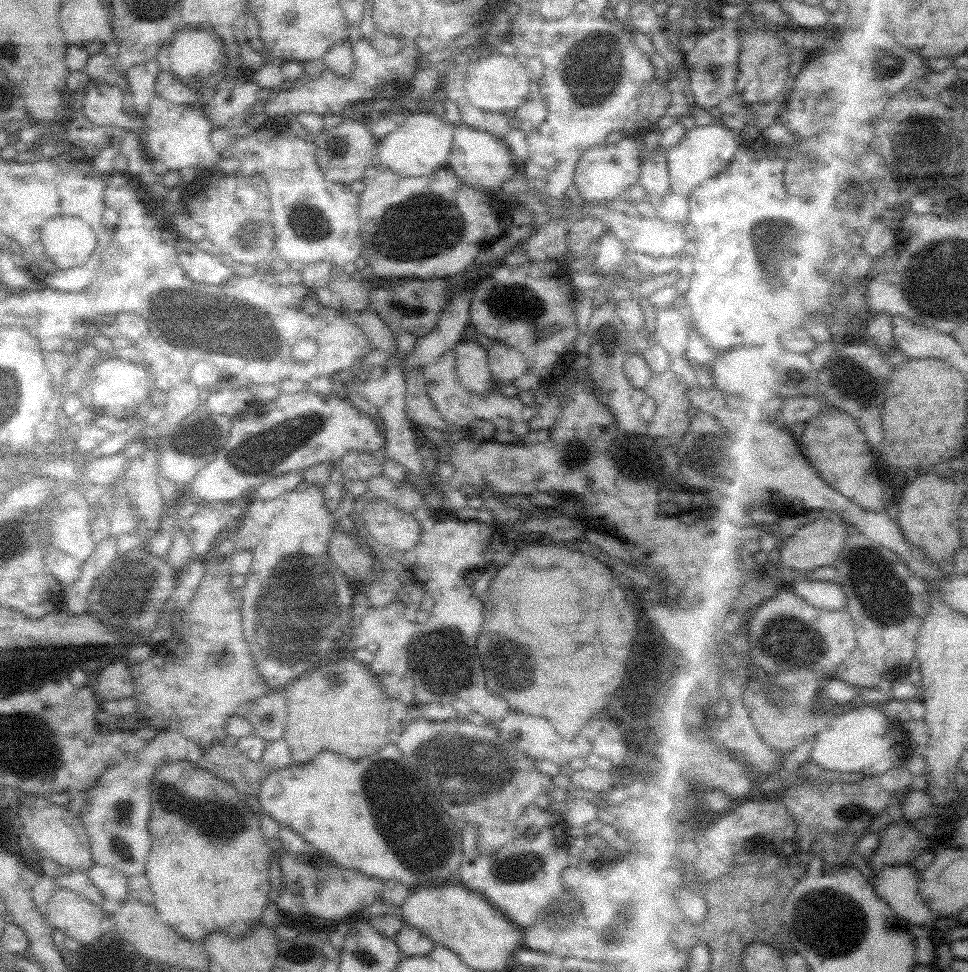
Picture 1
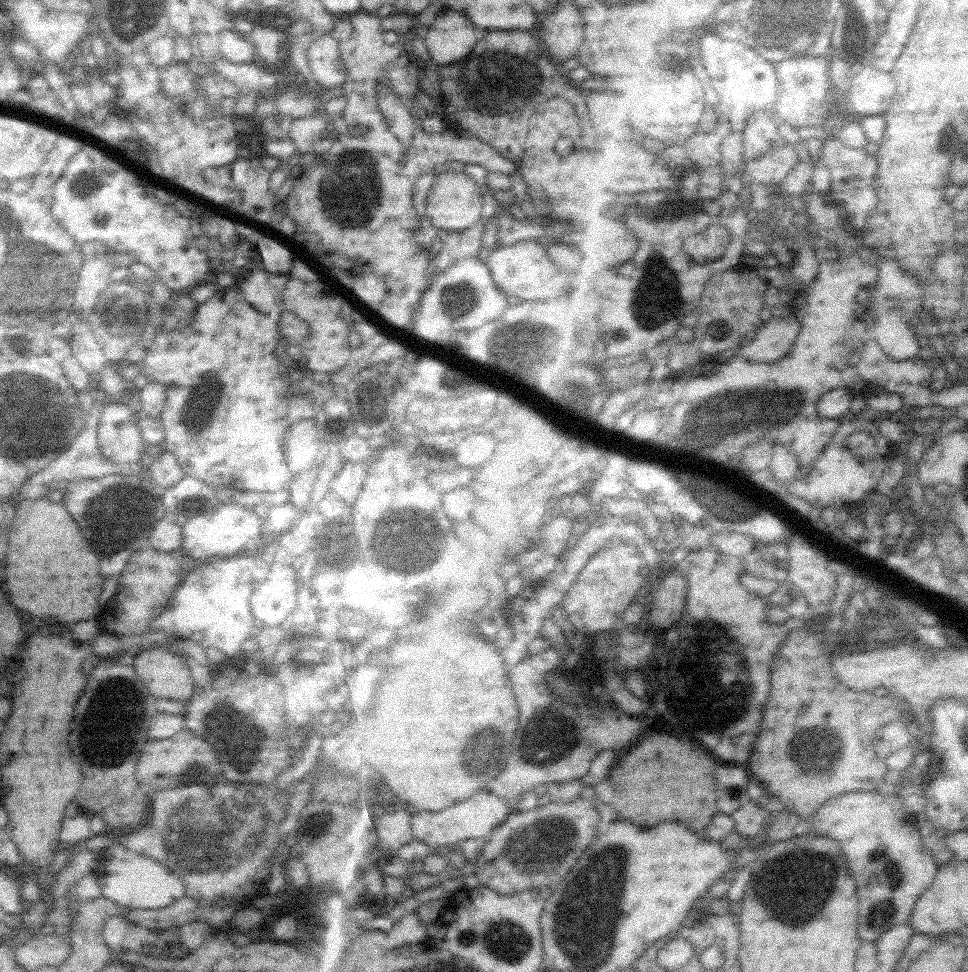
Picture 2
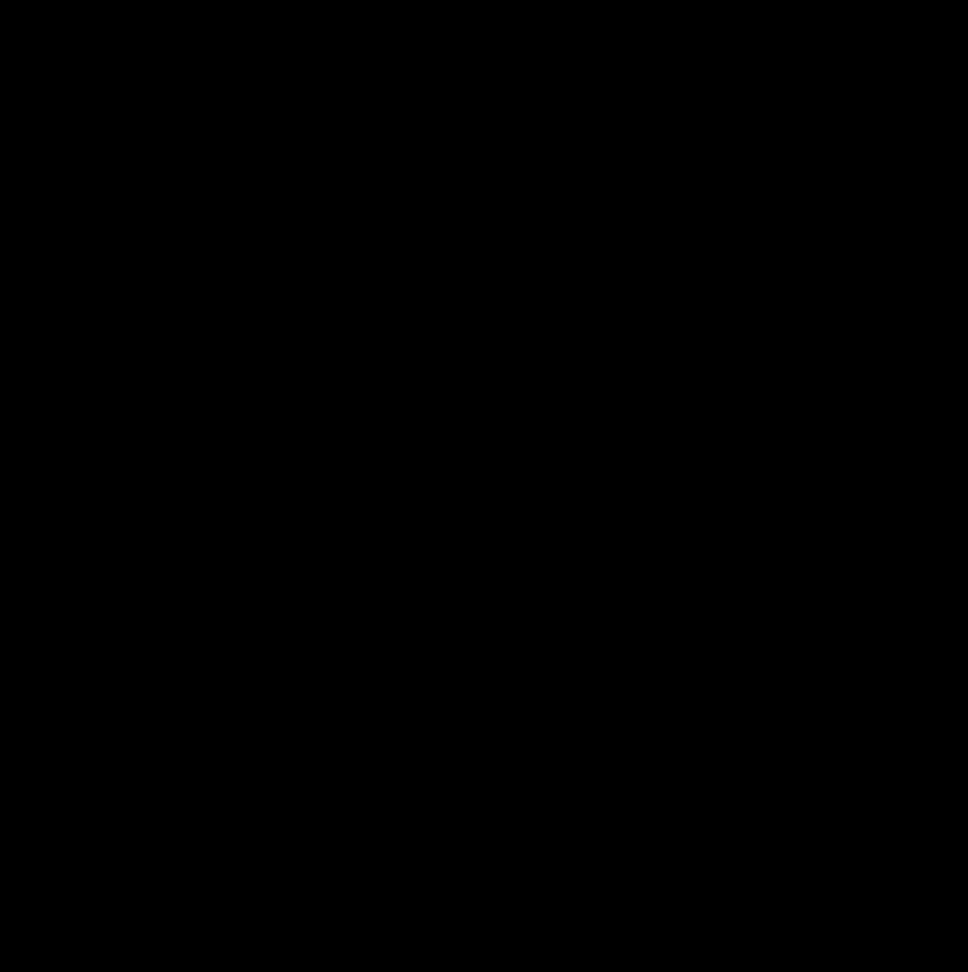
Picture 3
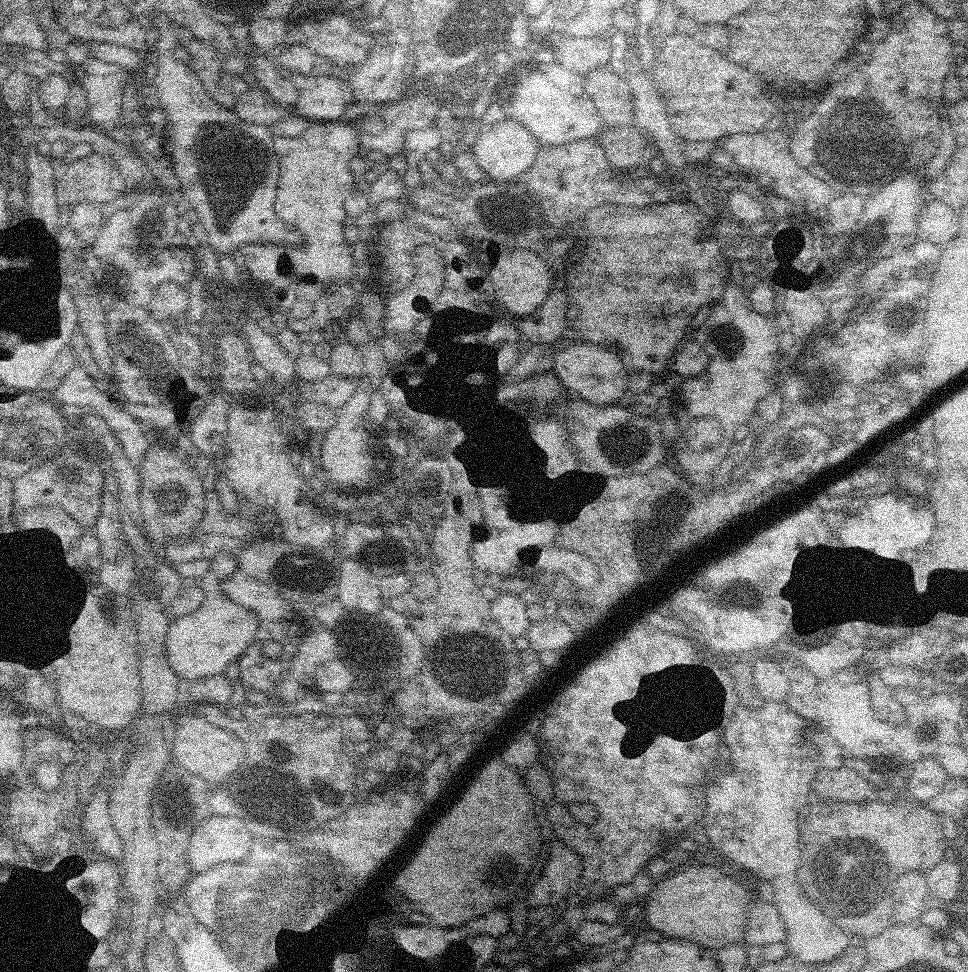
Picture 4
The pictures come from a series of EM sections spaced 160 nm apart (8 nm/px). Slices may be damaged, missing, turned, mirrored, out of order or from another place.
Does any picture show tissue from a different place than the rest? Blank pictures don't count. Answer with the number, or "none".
none

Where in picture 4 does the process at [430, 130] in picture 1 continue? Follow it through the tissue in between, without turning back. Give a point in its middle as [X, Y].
[597, 376]

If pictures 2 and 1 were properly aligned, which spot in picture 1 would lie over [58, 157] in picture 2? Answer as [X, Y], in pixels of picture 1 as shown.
[903, 31]

